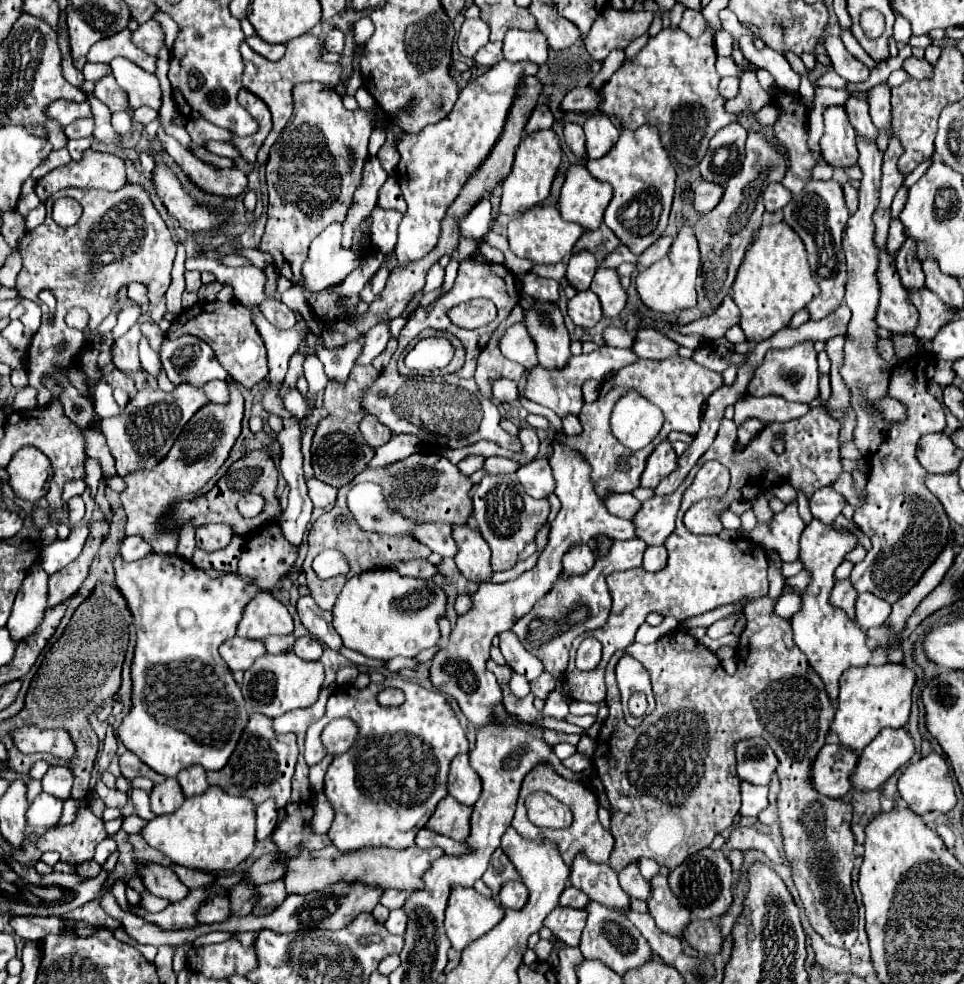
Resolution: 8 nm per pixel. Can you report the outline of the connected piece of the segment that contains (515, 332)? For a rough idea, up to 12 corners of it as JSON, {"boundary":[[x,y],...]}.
{"boundary":[[516,323],[500,341],[504,357],[532,369],[536,343],[524,323]]}

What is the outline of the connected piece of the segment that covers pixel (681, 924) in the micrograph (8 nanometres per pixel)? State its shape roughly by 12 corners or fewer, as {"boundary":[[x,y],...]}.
{"boundary":[[664,875],[648,897],[656,927],[678,937],[690,913],[680,907]]}

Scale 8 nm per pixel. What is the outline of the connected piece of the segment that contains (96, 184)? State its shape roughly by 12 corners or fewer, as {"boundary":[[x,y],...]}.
{"boundary":[[84,151],[82,159],[50,171],[36,183],[46,201],[70,187],[118,191],[124,161]]}

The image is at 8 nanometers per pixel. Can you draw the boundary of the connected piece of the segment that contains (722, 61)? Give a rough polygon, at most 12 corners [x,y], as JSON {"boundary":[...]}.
{"boundary":[[718,56],[717,73],[722,77],[741,77],[747,71],[756,73],[758,66],[751,64],[743,71],[732,57]]}

